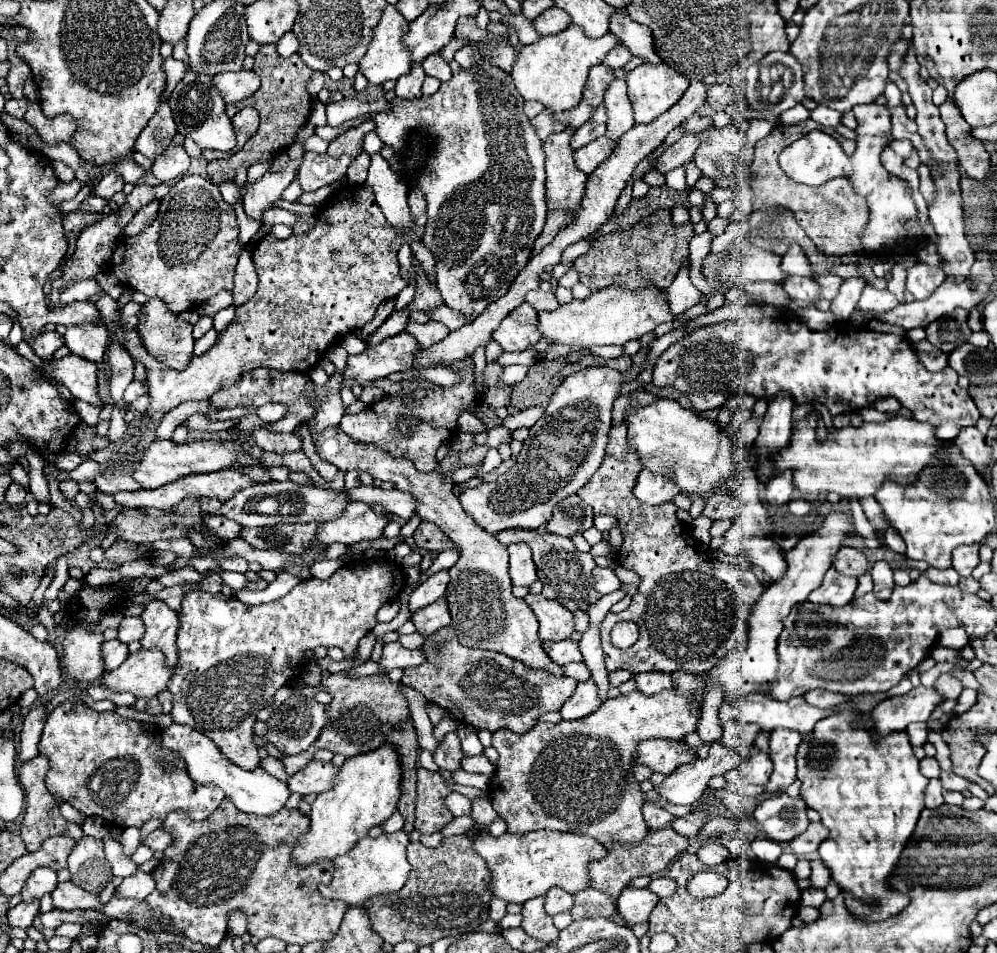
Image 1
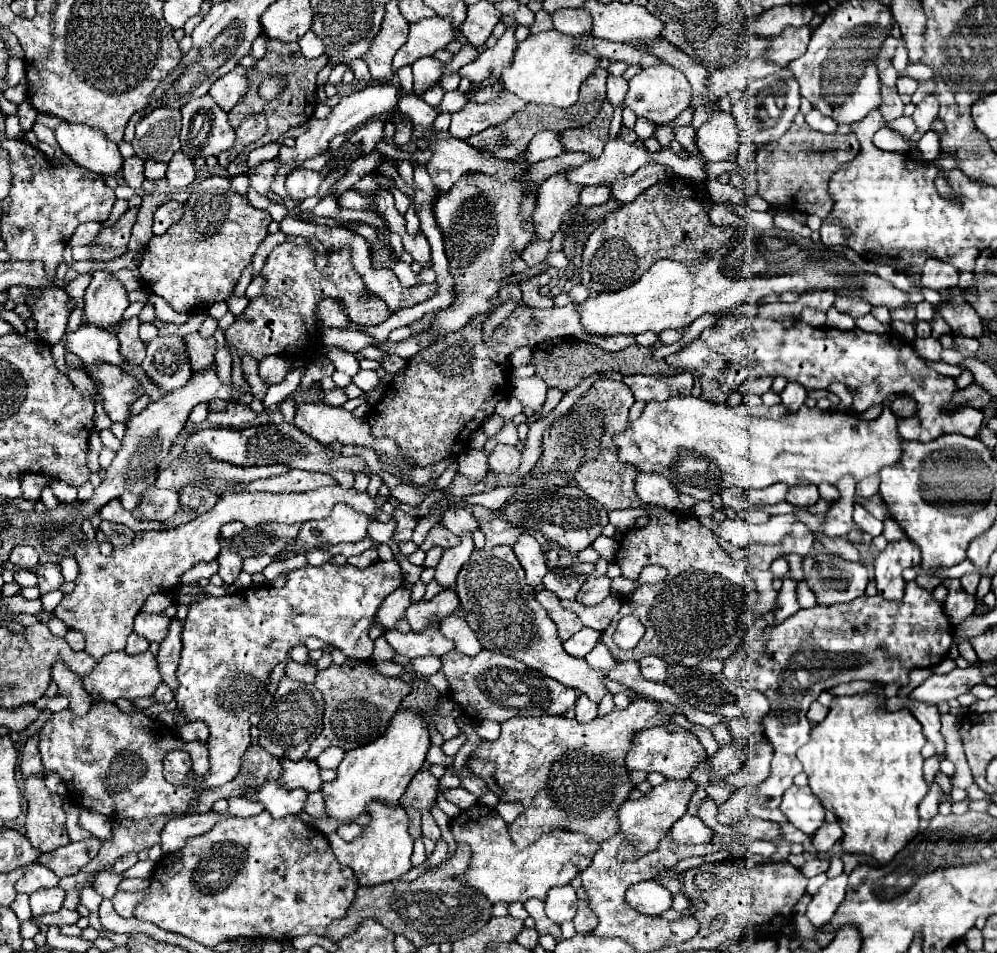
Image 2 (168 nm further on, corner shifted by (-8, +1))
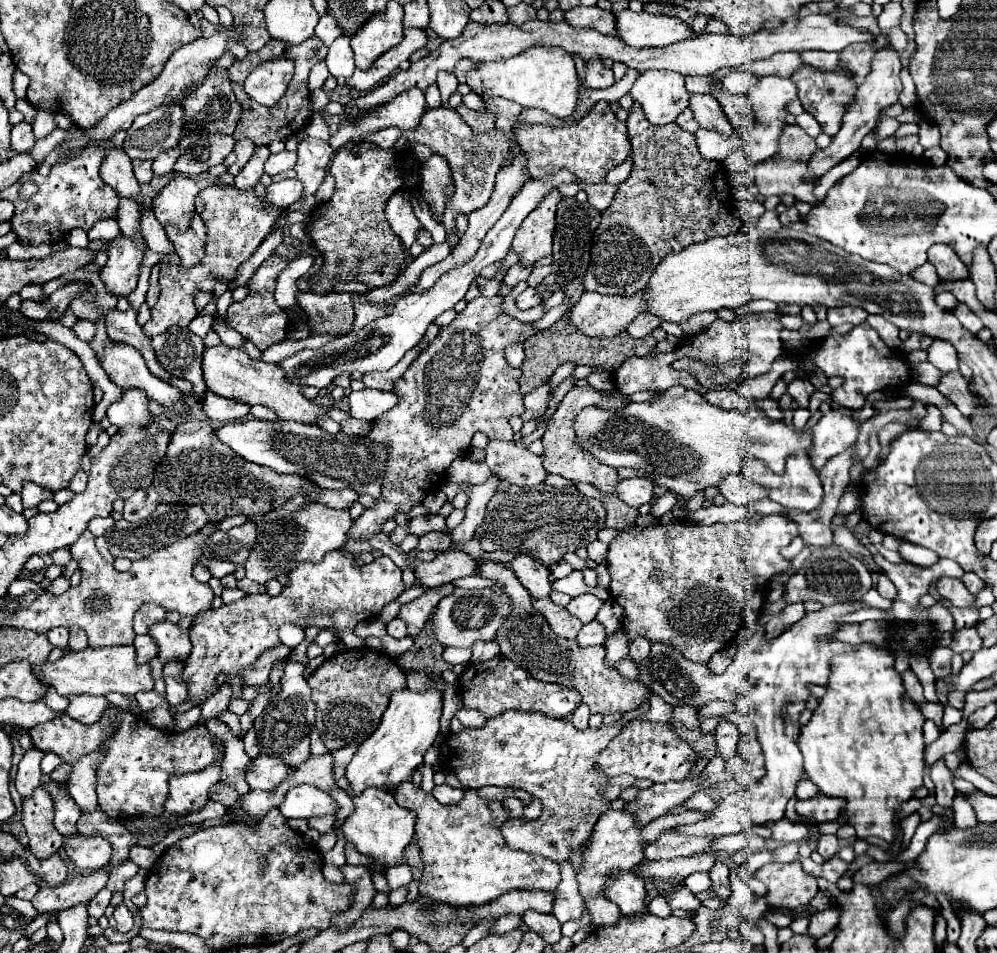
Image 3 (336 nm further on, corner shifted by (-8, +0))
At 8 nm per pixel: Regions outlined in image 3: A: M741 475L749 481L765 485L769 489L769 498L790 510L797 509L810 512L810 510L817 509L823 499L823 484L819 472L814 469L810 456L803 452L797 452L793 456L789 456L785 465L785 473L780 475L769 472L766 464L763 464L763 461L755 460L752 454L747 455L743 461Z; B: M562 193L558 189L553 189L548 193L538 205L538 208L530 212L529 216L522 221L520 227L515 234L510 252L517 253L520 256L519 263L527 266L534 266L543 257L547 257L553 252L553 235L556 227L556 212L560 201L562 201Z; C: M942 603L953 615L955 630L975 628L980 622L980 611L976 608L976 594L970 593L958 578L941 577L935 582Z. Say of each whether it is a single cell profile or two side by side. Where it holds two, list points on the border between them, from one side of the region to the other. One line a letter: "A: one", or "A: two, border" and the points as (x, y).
A: one
B: one
C: two, border (941, 597), (944, 596), (957, 607), (974, 607)

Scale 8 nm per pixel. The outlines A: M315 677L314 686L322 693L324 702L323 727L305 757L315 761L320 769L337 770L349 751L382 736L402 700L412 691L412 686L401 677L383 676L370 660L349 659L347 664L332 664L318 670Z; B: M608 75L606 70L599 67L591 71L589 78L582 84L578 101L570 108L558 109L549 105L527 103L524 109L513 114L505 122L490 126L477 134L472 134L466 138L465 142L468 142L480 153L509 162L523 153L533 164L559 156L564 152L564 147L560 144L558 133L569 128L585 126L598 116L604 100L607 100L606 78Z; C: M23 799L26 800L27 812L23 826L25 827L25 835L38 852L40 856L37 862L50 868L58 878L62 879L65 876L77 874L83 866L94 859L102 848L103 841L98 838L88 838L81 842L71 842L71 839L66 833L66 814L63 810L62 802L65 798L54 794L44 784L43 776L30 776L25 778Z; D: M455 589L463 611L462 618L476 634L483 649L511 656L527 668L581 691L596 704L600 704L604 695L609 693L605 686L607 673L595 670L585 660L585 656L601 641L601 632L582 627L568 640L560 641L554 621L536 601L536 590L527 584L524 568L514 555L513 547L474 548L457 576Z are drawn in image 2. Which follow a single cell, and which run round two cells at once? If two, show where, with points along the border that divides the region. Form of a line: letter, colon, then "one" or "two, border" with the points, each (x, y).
A: two, border (347, 752), (337, 746), (330, 746), (315, 760)
B: two, border (557, 133), (550, 129), (540, 130), (531, 139), (525, 152)
C: two, border (70, 842), (58, 846), (51, 851), (41, 853)
D: two, border (563, 641), (562, 646), (566, 651), (574, 657), (584, 658)

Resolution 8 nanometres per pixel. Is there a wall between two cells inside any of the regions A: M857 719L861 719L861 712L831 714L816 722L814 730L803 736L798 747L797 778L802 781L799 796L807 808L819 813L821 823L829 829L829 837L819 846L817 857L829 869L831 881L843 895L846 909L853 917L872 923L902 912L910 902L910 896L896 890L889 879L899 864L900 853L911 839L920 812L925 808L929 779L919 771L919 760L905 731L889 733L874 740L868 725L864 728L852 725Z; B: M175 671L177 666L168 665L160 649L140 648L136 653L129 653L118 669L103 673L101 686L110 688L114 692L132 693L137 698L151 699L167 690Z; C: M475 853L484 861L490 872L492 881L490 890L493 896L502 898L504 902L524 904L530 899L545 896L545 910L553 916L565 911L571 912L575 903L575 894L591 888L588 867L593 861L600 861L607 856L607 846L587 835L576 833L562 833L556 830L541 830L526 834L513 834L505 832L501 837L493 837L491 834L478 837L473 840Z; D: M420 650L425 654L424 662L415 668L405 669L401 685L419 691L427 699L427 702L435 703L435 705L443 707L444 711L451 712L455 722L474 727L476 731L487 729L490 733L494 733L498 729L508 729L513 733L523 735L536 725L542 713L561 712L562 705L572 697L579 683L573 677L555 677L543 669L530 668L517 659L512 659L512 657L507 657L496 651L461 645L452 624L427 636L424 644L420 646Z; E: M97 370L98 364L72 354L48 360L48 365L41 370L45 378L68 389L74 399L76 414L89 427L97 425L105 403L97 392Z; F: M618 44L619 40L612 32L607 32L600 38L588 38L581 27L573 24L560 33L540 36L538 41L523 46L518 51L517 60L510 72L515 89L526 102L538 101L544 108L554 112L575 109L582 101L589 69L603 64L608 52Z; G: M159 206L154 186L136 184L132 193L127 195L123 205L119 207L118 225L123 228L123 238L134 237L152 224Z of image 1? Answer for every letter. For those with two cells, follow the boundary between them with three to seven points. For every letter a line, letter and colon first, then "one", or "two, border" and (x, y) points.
A: one
B: one
C: two, border (574, 894), (559, 886), (552, 886), (545, 896)
D: one
E: two, border (74, 400), (81, 399), (101, 406)
F: one
G: two, border (155, 200), (139, 209), (123, 228)

